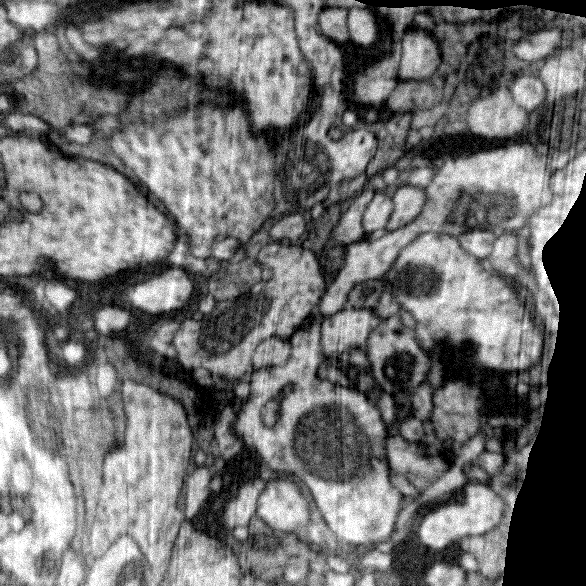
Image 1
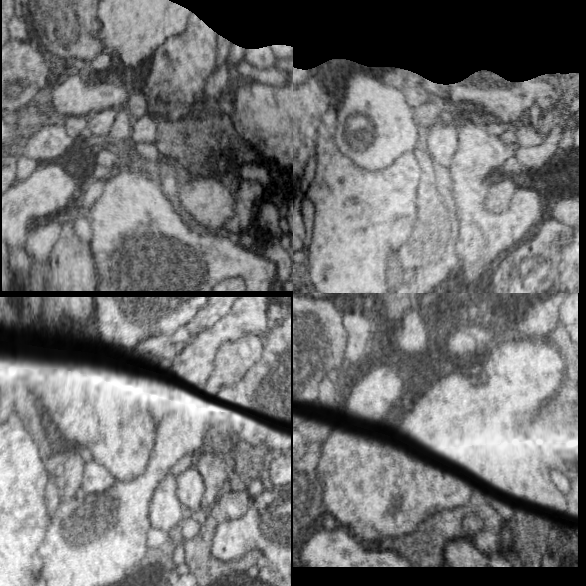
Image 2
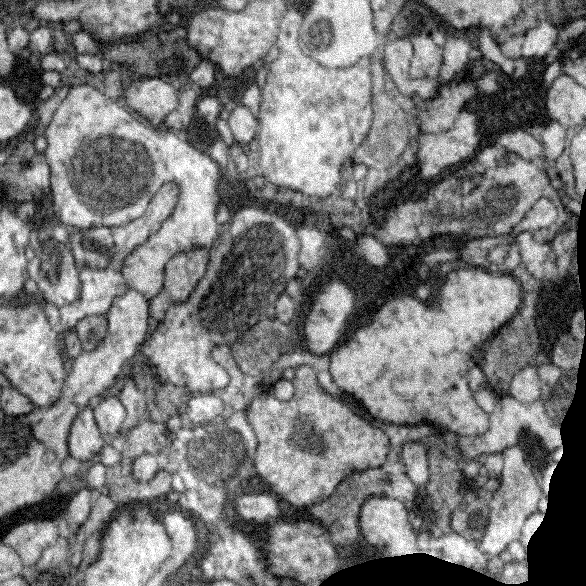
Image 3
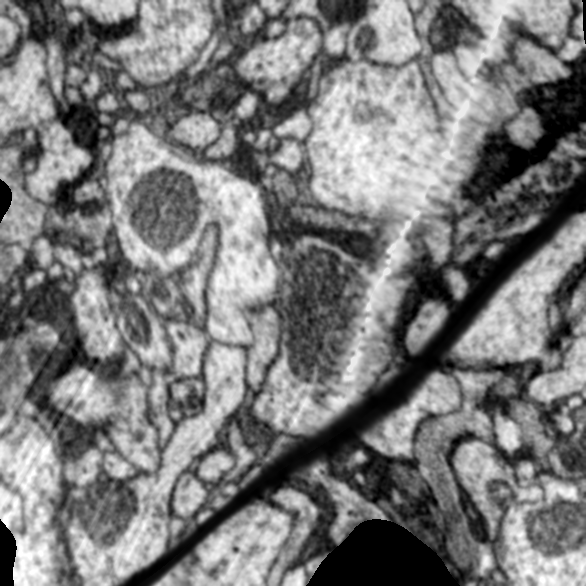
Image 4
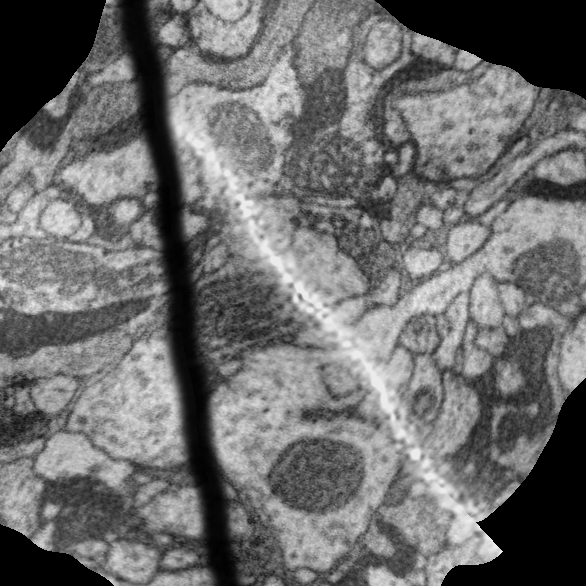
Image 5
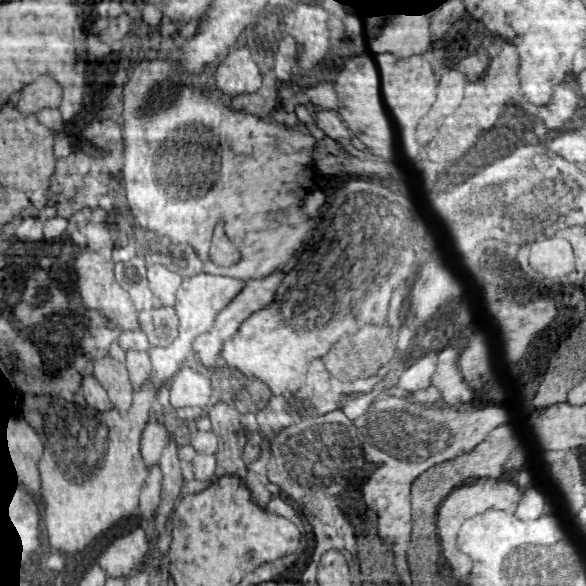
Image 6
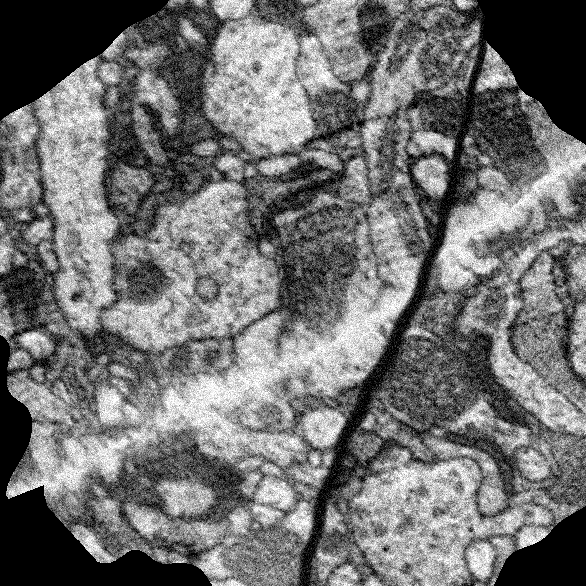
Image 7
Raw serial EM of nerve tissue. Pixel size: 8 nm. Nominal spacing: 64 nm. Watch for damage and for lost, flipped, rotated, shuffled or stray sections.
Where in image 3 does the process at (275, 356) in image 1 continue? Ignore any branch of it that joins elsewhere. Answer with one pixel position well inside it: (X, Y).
(182, 272)

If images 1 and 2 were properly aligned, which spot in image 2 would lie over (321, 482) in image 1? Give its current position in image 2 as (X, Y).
(167, 235)

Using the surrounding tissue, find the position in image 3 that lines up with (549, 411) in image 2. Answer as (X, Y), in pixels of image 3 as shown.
(501, 335)

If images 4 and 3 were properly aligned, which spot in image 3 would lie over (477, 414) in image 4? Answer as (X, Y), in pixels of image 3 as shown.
(397, 469)

